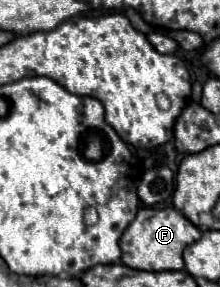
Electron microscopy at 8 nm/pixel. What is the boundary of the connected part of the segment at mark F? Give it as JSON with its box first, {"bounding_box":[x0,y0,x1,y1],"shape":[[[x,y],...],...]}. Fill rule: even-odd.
{"bounding_box":[121,207,201,271],"shape":[[[175,207],[139,209],[135,221],[125,229],[121,237],[121,261],[127,267],[141,271],[179,271],[183,269],[183,249],[201,237],[199,227],[195,227],[181,211]]]}

